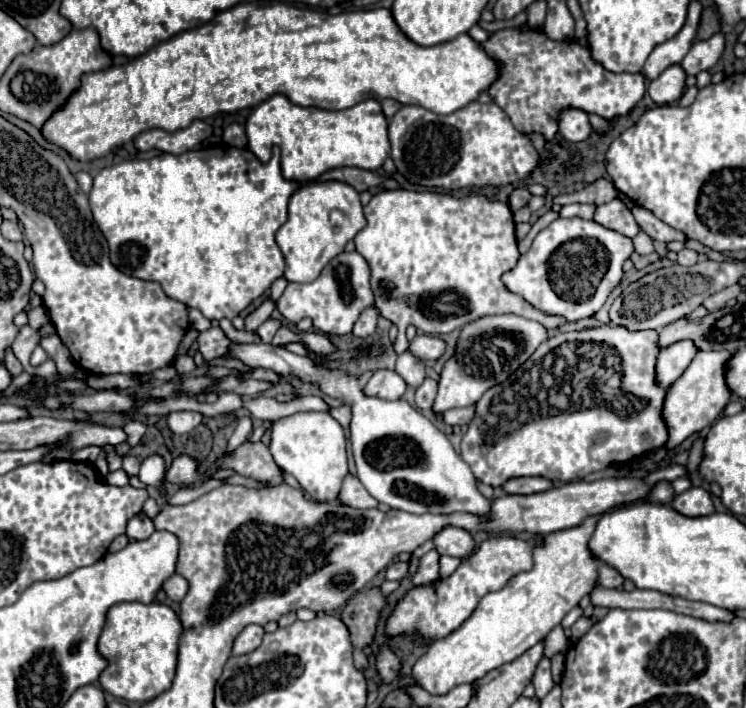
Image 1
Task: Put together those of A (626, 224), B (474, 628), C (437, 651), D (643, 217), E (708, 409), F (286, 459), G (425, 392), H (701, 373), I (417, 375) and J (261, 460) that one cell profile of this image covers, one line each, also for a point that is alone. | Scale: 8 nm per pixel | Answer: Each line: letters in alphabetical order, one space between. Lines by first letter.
A
B C
D
E H
F
G
I
J

